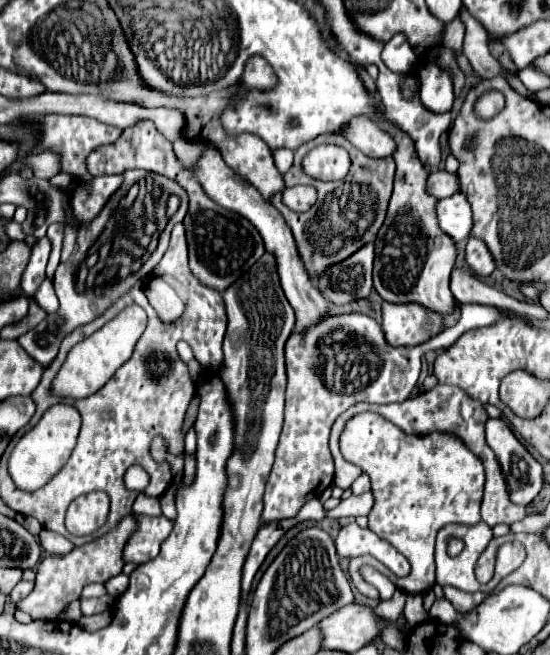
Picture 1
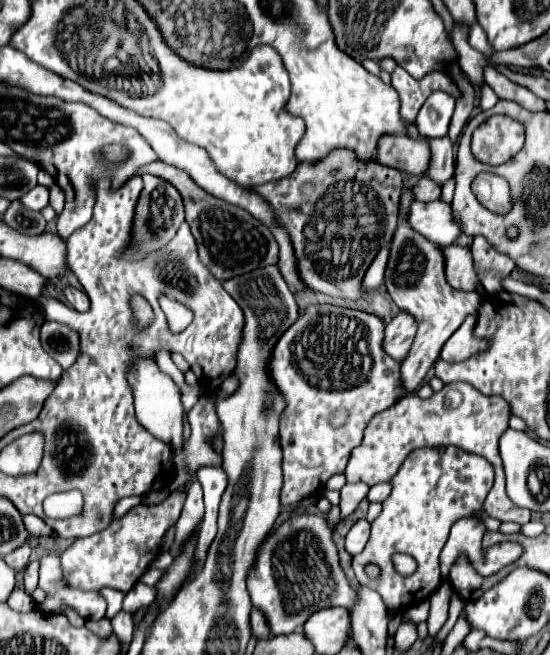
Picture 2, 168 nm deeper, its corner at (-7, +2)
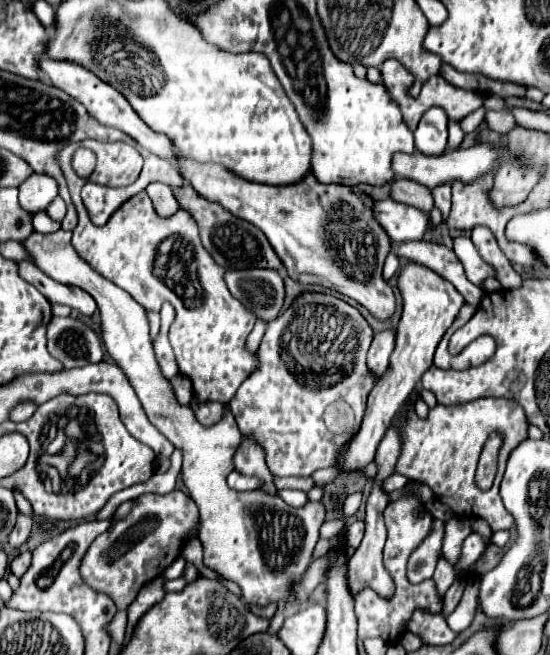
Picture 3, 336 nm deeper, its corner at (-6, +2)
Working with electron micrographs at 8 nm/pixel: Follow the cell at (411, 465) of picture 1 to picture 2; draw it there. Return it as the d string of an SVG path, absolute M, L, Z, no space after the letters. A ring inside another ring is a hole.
M456 447L416 449L402 463L400 471L392 477L392 493L382 503L382 513L372 521L372 535L366 549L354 557L352 567L362 585L376 589L388 611L406 611L418 601L428 599L440 585L438 555L448 539L450 527L472 513L482 509L484 497L492 489L494 467L480 455L464 453ZM406 553L418 563L416 571L408 577L394 569L392 555ZM364 561L380 567L380 577L374 583L364 571Z

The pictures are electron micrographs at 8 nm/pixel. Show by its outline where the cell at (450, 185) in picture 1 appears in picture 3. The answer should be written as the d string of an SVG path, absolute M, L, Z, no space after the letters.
M397 179L393 189L391 189L391 197L395 197L395 201L399 201L399 203L413 205L421 211L431 211L433 209L431 189L419 185L411 179Z

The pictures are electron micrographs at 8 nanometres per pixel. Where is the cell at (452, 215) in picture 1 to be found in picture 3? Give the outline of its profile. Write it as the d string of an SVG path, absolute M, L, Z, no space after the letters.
M383 199L375 203L375 213L391 241L413 241L423 239L429 231L429 213L417 207L407 207L395 199Z

